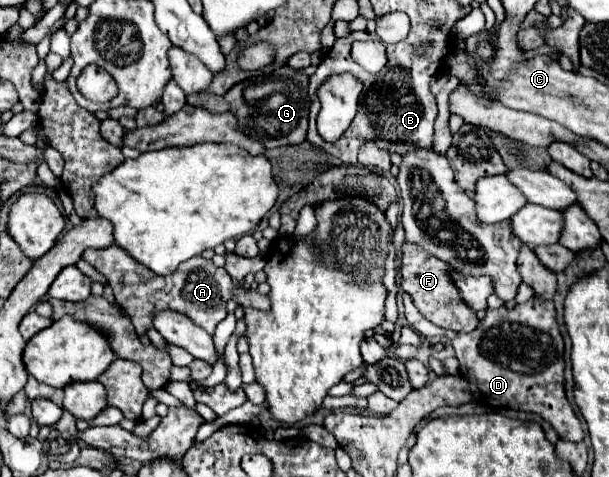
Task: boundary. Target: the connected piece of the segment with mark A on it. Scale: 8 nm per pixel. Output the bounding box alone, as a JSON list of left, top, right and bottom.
[83,245,269,335]

